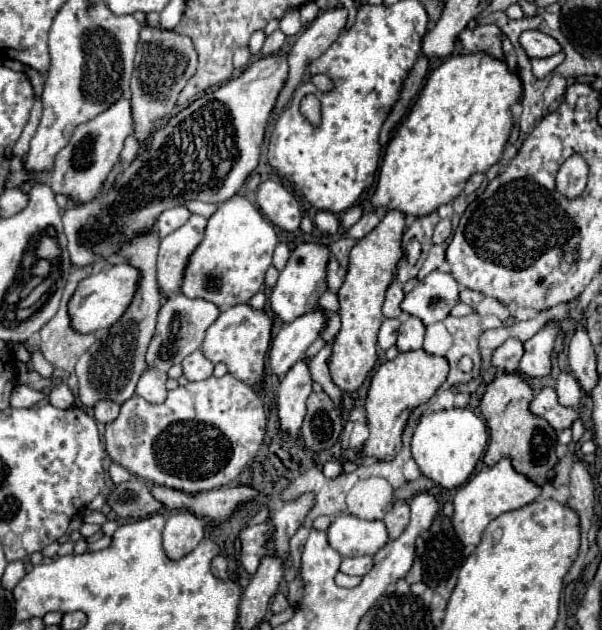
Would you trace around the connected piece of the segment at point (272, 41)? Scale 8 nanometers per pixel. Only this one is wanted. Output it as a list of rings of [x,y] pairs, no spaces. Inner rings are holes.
[[[276,29],[272,35],[268,35],[268,37],[266,37],[266,43],[264,43],[264,47],[262,47],[262,55],[278,53],[278,51],[282,49],[284,41],[286,41],[286,35],[284,35],[280,29]]]

